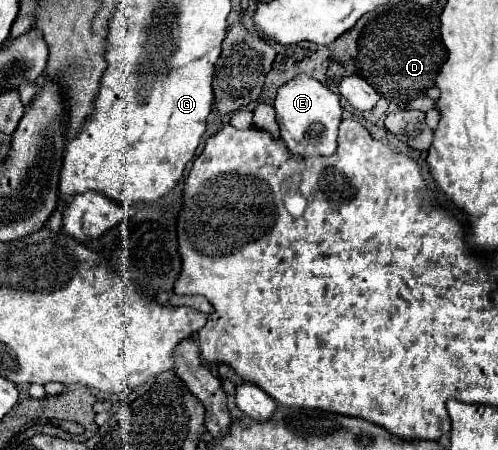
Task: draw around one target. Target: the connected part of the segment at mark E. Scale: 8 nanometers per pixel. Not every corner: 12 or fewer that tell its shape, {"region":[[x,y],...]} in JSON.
{"region":[[306,74],[278,88],[290,152],[334,154],[338,94]]}

